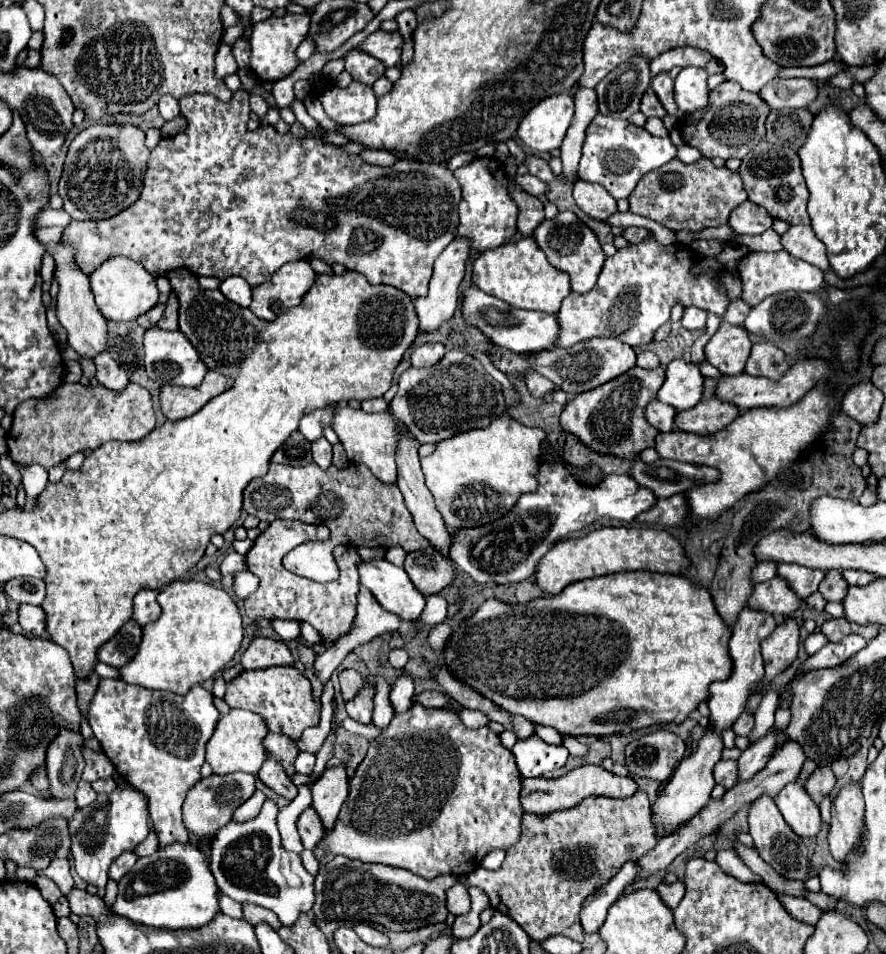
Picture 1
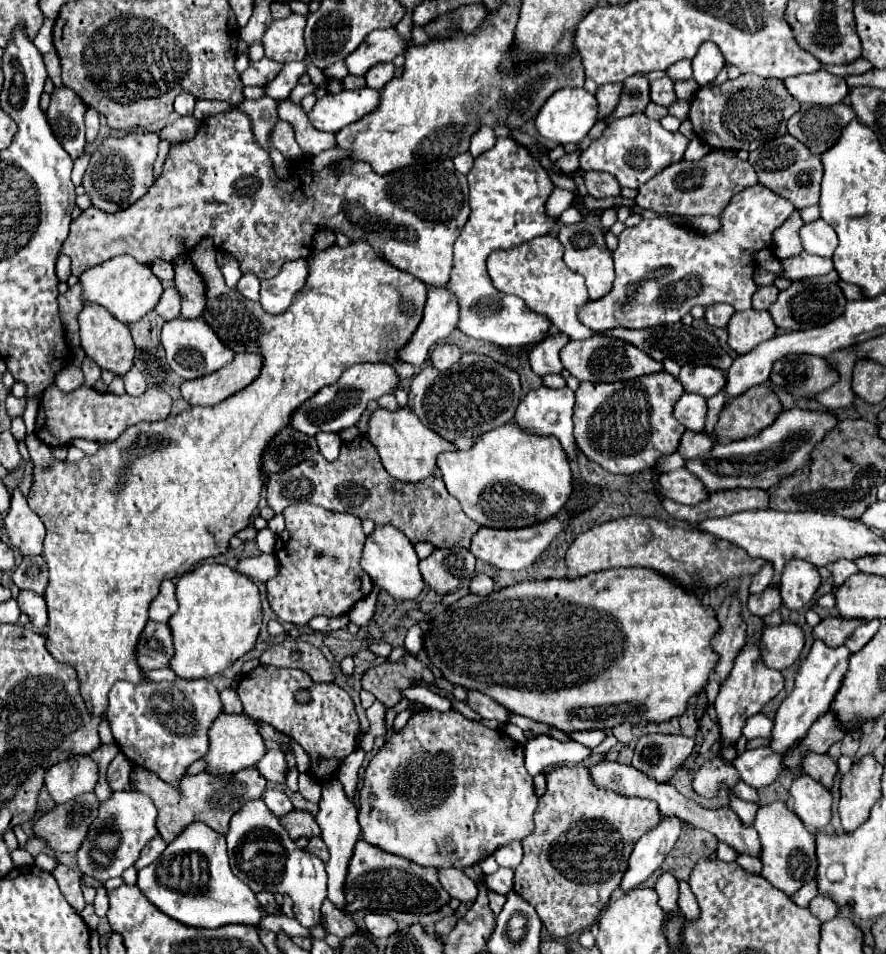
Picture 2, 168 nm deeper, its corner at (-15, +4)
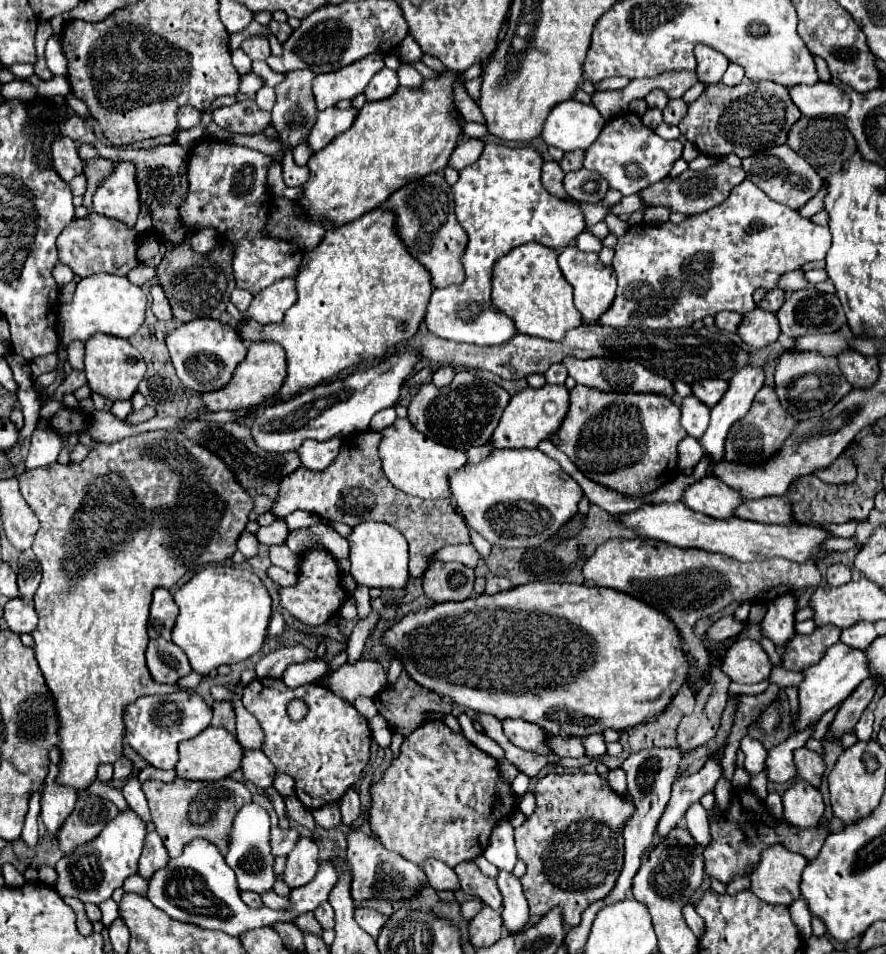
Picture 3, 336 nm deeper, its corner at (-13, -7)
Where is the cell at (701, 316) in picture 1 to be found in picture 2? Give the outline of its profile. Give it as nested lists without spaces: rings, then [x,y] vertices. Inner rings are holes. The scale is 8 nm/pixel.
[[[712,305],[712,307],[706,307],[704,319],[712,327],[726,327],[732,313],[734,313],[734,309],[728,307],[728,305]]]

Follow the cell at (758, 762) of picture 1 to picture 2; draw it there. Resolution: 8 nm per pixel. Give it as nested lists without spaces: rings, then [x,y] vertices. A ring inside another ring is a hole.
[[[820,639],[814,641],[808,657],[804,659],[804,663],[800,665],[800,671],[796,675],[796,685],[794,685],[794,691],[782,701],[782,705],[778,707],[776,711],[776,717],[774,717],[774,729],[772,729],[772,735],[770,735],[770,745],[774,751],[778,751],[780,755],[786,755],[786,751],[798,741],[802,739],[810,725],[828,711],[830,707],[830,701],[832,697],[836,695],[836,691],[840,689],[840,683],[842,683],[842,677],[844,677],[844,671],[848,667],[848,655],[850,651],[842,645],[842,647],[836,647],[836,649],[830,649],[828,645],[820,643]]]

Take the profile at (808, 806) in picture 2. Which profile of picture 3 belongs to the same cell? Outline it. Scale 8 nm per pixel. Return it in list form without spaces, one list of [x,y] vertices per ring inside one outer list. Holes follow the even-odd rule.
[[[796,780],[784,794],[782,794],[784,818],[798,826],[798,828],[814,828],[822,820],[824,802],[818,788]]]

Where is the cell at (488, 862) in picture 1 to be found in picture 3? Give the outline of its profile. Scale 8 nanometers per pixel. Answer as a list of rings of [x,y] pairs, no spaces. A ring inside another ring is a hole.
[[[498,822],[500,826],[494,828],[494,834],[490,836],[490,846],[484,850],[484,858],[498,866],[500,870],[512,872],[518,856],[514,846],[514,828],[510,822]]]

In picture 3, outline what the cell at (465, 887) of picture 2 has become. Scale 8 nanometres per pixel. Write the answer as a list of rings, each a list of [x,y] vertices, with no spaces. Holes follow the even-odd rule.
[[[428,858],[422,868],[426,870],[426,878],[434,890],[458,890],[460,882],[454,868],[438,862],[436,858]]]

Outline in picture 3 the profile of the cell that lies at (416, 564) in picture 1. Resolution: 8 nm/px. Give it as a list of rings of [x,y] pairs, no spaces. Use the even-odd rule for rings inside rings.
[[[432,562],[422,576],[422,588],[432,602],[470,598],[474,588],[474,570],[458,562]]]

